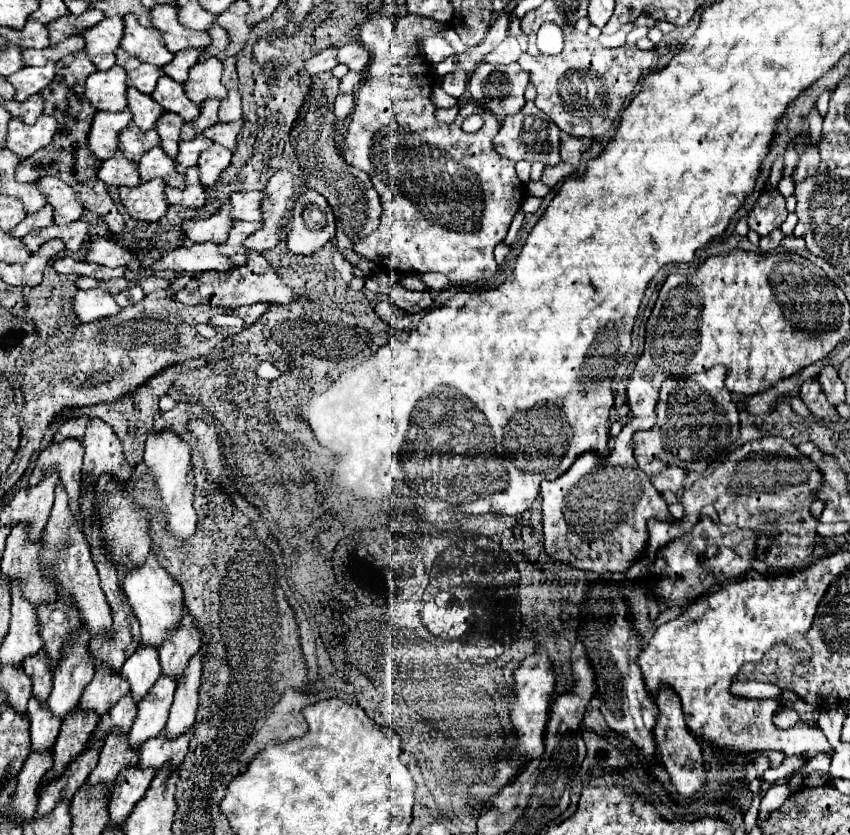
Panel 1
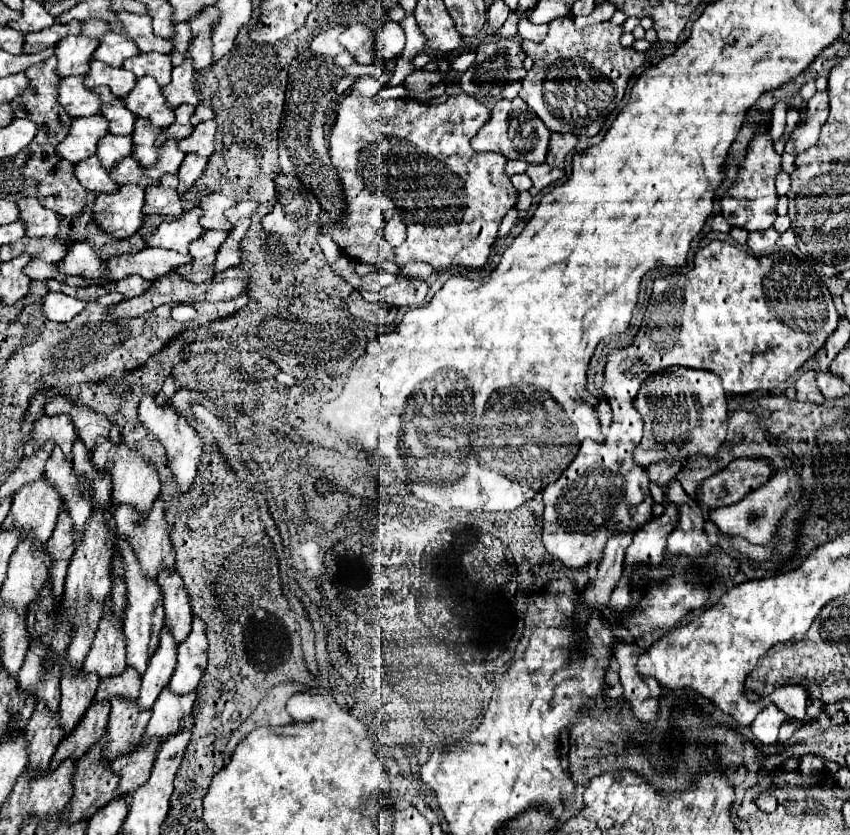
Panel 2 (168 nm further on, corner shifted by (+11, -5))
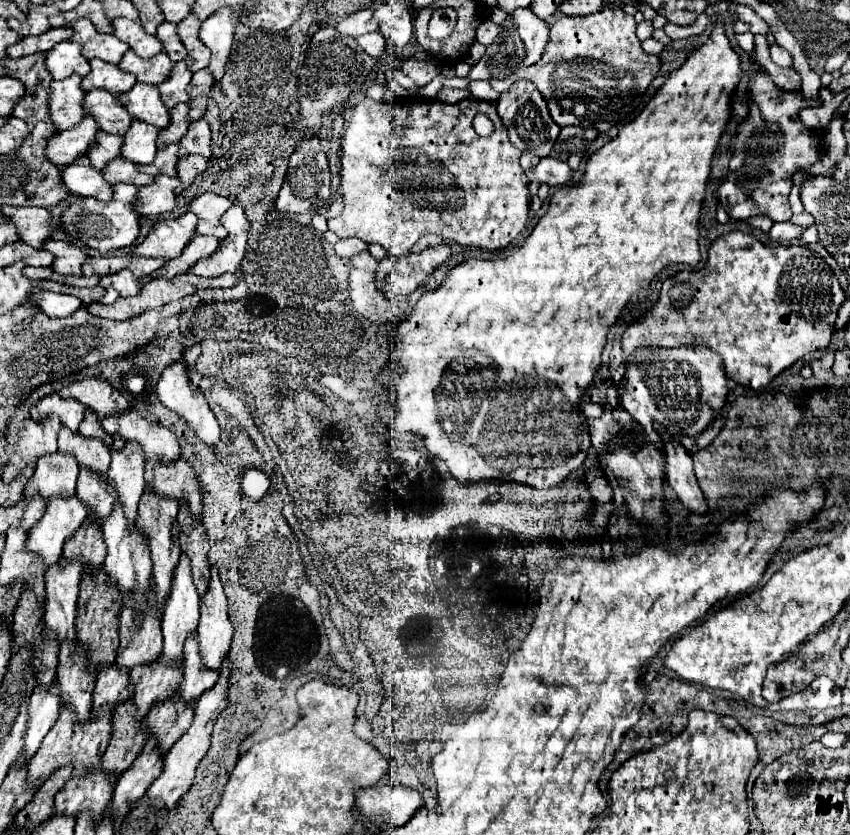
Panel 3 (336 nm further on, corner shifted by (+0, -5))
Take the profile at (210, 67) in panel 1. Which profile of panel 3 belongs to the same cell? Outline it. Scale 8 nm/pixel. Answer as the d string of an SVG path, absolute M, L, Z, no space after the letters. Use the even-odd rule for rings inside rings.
M184 59L180 63L174 63L170 79L158 85L162 101L168 109L176 107L178 103L188 103L190 101L190 97L186 93L186 87L188 87L190 81L192 81L192 71L188 69L188 59Z

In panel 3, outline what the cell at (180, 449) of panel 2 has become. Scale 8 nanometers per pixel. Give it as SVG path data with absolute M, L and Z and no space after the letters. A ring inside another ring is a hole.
M182 361L170 365L156 387L158 399L186 421L190 431L210 449L220 441L220 427L204 395L188 381L188 369Z

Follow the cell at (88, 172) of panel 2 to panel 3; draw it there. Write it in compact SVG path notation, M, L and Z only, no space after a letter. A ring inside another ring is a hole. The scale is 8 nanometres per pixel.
M80 157L72 165L66 165L62 171L62 179L72 195L94 197L100 201L112 199L112 185L104 179L102 171L92 169L88 157Z

